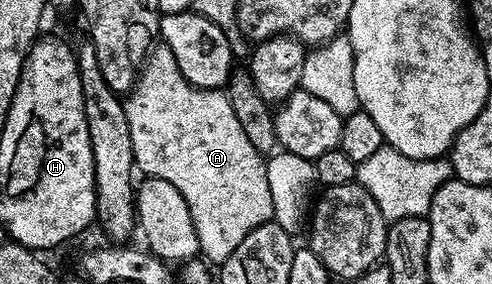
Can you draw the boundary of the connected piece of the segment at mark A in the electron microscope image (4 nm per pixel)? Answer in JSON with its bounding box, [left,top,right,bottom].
[124,46,272,265]

